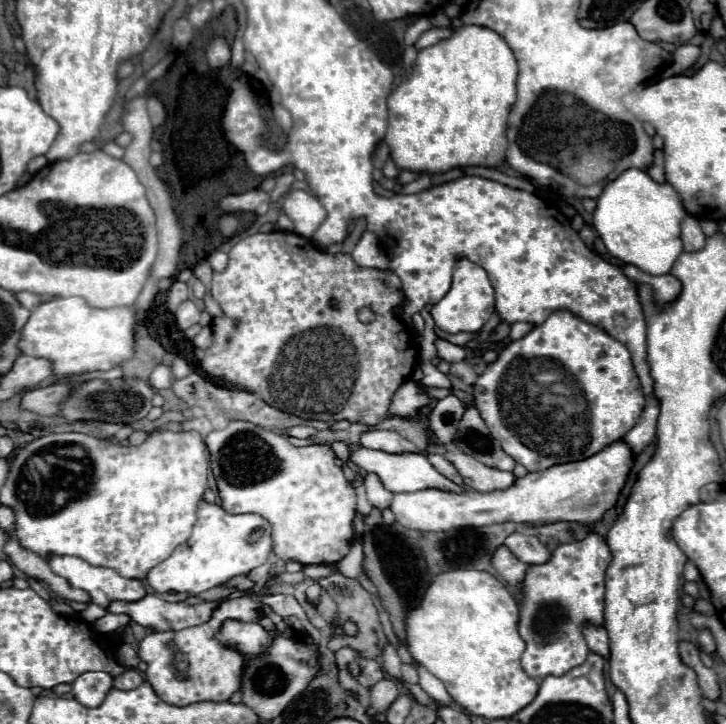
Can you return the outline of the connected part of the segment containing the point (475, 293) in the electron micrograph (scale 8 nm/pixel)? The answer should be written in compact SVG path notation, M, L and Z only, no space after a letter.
M461 259L461 263L457 263L457 271L453 275L453 287L449 289L449 295L445 295L445 299L433 305L431 315L435 319L435 325L445 333L459 333L459 331L475 333L483 327L483 323L491 317L493 311L495 311L495 299L487 273L475 263Z

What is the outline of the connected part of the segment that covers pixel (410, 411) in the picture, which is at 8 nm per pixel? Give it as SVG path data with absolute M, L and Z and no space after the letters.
M405 381L393 395L391 405L389 405L389 417L399 417L399 419L417 419L425 425L429 443L437 443L435 433L429 429L429 417L421 413L421 409L433 407L435 399L427 393L427 389L415 381Z

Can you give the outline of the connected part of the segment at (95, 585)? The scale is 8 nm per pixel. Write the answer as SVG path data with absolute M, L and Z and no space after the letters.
M53 555L53 557L47 559L47 563L49 563L49 567L51 567L51 571L55 575L65 577L75 589L87 591L91 603L95 603L95 605L99 605L103 609L107 609L113 601L127 601L127 603L131 603L131 601L139 601L139 599L143 599L147 595L147 589L145 589L143 581L121 577L115 569L109 569L109 567L93 567L93 565L89 565L83 559L67 557L67 555L63 555L63 557Z

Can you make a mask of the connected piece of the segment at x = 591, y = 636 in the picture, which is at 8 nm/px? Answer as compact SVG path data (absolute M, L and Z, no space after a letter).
M585 625L583 627L583 637L589 645L591 651L599 653L601 657L607 657L609 655L609 637L607 637L607 631L605 627L597 627L597 625Z

